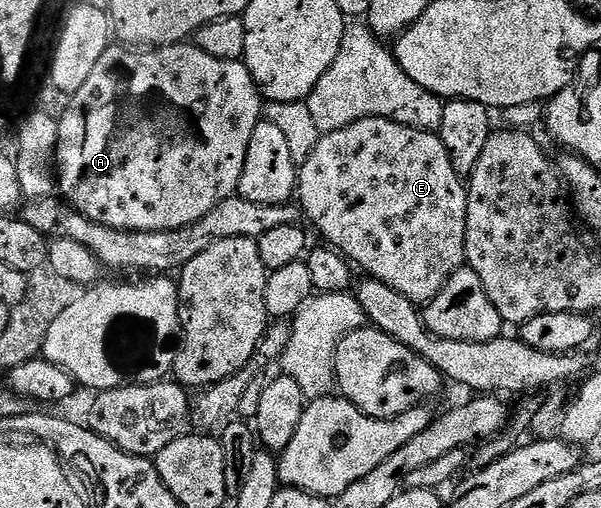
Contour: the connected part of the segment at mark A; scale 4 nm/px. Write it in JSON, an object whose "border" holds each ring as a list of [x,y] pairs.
{"border":[[[112,43],[106,51],[102,51],[102,59],[98,59],[94,71],[90,71],[90,79],[86,79],[86,83],[82,83],[82,87],[78,87],[78,91],[67,98],[68,106],[65,107],[64,114],[59,114],[60,130],[54,158],[54,165],[58,170],[59,192],[64,192],[63,200],[83,217],[111,229],[125,229],[128,233],[157,233],[198,223],[198,219],[202,219],[206,211],[239,190],[246,151],[250,147],[250,135],[254,135],[254,127],[262,119],[262,94],[256,88],[256,80],[250,75],[243,60],[220,59],[199,49],[195,43],[175,43],[159,47],[123,44]]]}

